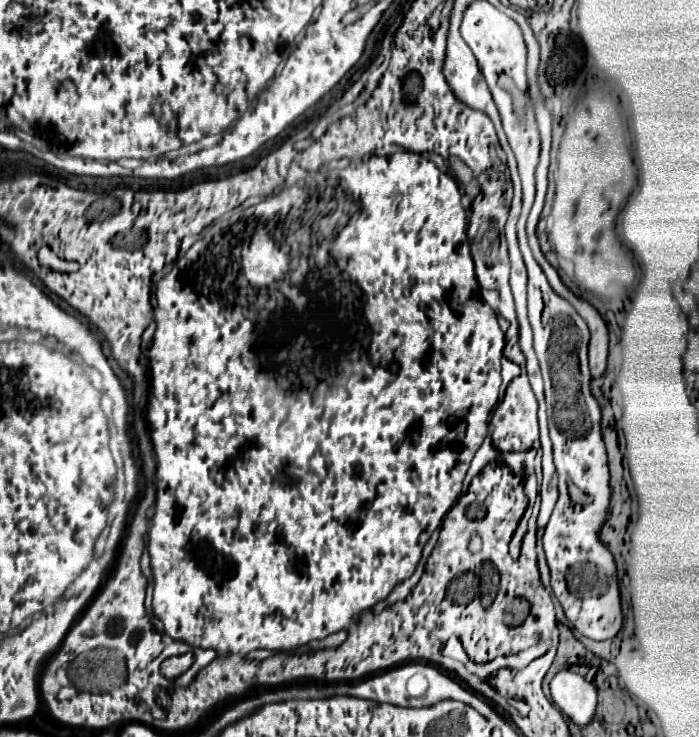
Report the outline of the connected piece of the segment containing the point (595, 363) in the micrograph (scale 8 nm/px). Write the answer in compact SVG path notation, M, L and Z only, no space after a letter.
M578 298L578 314L584 318L590 330L590 374L592 378L598 378L606 370L606 356L608 356L608 328L602 316L596 308L592 308L588 302Z

